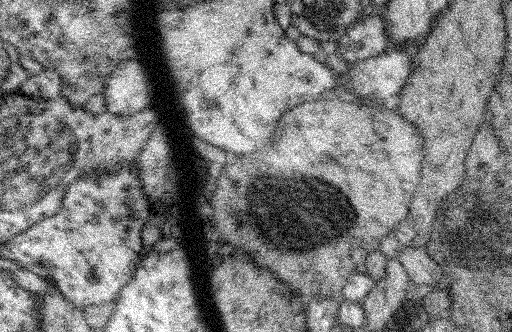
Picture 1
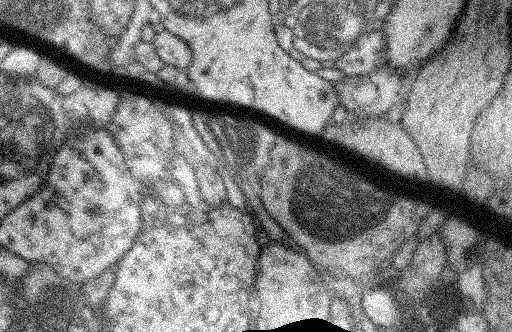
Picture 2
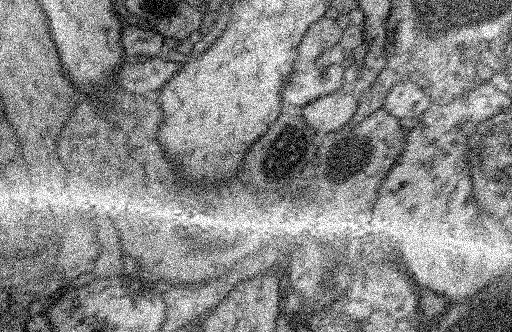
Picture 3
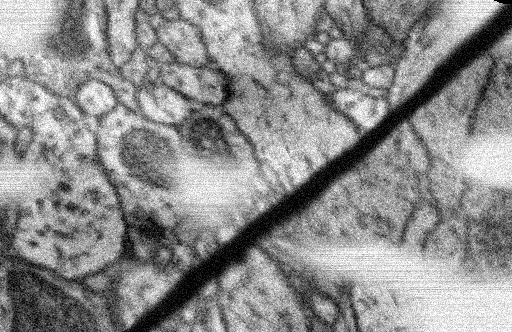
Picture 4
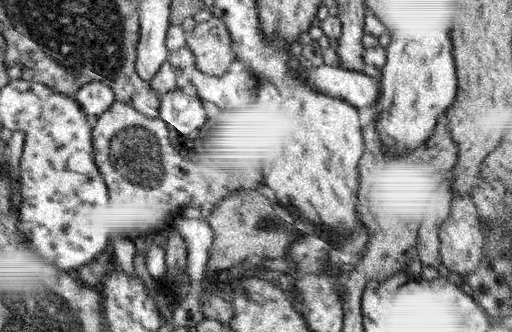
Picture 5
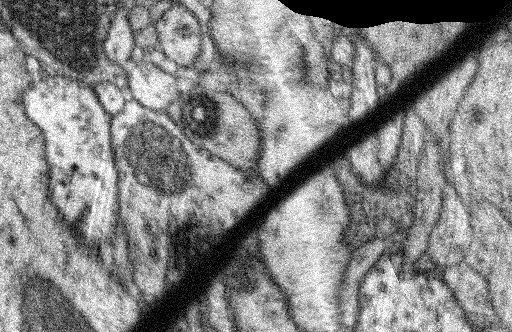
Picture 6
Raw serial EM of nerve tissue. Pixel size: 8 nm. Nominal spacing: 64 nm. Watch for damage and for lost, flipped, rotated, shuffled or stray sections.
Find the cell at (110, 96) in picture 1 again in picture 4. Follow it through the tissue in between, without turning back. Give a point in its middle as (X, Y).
(93, 97)

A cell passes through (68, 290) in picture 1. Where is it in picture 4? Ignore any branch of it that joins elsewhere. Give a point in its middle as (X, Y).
(68, 231)

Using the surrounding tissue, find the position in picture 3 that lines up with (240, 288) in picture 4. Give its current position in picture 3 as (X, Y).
(257, 331)

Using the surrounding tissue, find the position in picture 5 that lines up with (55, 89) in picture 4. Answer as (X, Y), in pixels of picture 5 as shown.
(55, 91)

